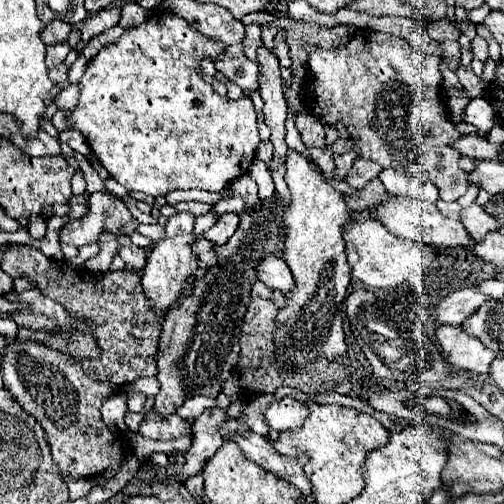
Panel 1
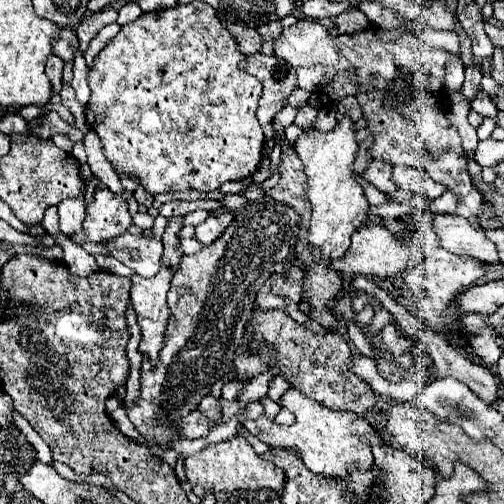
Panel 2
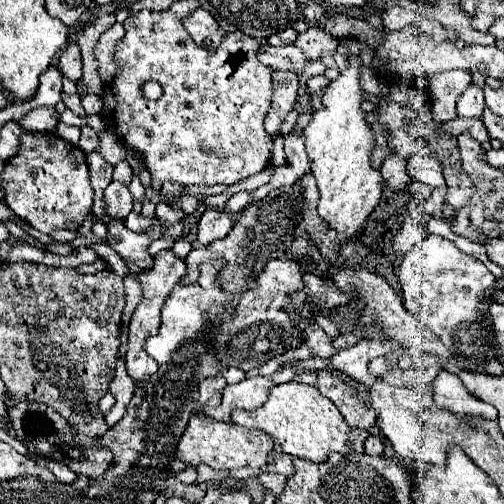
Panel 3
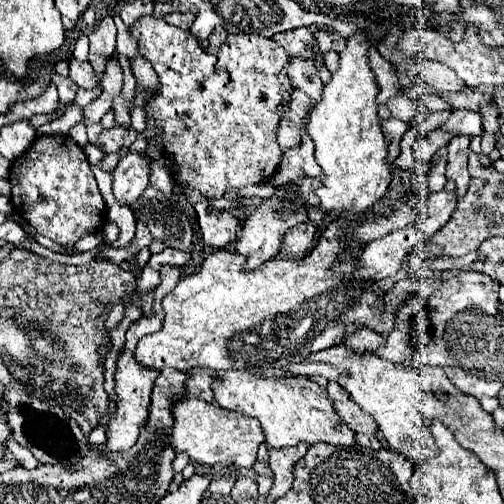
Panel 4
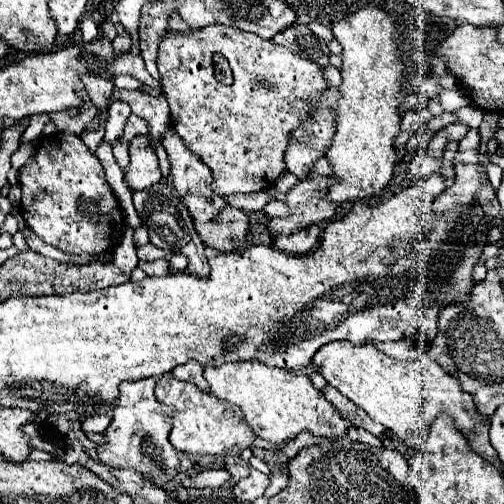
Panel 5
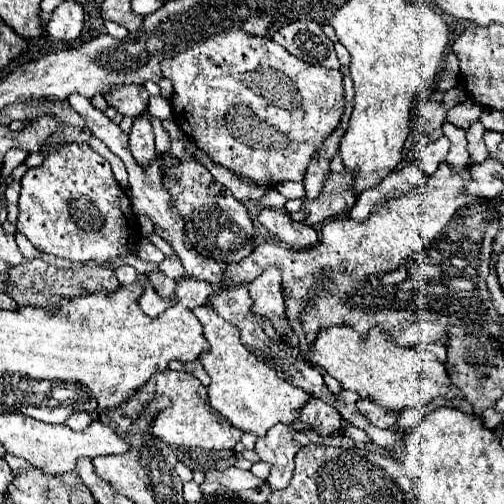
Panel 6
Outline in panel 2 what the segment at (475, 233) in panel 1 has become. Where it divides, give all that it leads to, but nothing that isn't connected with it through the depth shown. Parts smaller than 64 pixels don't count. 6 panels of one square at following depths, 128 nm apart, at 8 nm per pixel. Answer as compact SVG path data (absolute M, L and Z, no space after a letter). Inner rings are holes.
M474 188L468 196L462 196L462 198L460 198L458 208L456 208L456 214L468 218L474 228L480 228L480 224L478 224L478 218L480 218L480 204L482 204L482 196L480 196L480 192Z

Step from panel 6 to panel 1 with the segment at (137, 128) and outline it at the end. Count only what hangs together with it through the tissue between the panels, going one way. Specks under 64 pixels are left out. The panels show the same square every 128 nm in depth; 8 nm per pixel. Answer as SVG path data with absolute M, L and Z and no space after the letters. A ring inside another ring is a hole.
M96 192L90 196L90 206L86 216L66 224L58 232L58 236L60 236L60 242L80 248L84 244L98 242L98 236L102 232L114 232L130 220L132 216L126 204L118 196Z

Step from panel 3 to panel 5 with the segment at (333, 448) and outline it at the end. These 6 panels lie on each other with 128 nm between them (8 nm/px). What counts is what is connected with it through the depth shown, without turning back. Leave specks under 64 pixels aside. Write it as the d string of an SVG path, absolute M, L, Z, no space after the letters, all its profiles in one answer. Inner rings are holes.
M236 362L224 364L222 368L206 366L204 378L216 398L238 406L254 434L272 444L292 440L300 432L310 432L314 436L332 440L338 440L346 434L346 420L342 420L340 414L328 404L324 394L312 386L308 376L290 374L288 370L280 368L268 368L260 362Z

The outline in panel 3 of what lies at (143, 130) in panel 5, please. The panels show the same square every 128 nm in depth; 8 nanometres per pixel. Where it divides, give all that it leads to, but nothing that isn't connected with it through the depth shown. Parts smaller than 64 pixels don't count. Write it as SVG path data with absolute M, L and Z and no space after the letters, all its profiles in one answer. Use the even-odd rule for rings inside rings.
M82 126L82 136L80 136L80 148L84 152L96 152L98 148L98 132L90 126Z

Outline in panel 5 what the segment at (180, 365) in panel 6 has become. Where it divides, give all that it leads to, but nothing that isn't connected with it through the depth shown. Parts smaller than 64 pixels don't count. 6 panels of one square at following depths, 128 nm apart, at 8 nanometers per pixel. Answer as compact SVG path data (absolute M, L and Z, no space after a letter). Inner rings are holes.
M186 362L184 366L178 366L172 370L172 376L178 378L178 380L184 380L184 382L192 382L196 386L200 386L202 392L210 392L208 390L208 382L204 380L202 376L204 368L198 364L198 362Z

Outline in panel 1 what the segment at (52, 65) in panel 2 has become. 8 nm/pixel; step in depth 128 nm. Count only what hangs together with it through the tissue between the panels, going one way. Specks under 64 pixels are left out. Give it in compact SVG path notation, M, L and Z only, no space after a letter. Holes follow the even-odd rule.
M68 42L46 46L46 66L48 66L48 68L54 68L56 64L60 64L70 50L72 50L72 48L70 48Z

